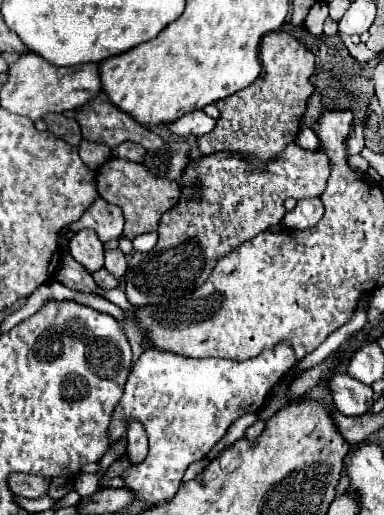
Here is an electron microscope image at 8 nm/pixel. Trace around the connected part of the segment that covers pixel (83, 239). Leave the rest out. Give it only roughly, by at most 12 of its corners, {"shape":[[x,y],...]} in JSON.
{"shape":[[91,229],[71,237],[69,253],[91,273],[103,267],[103,245]]}

